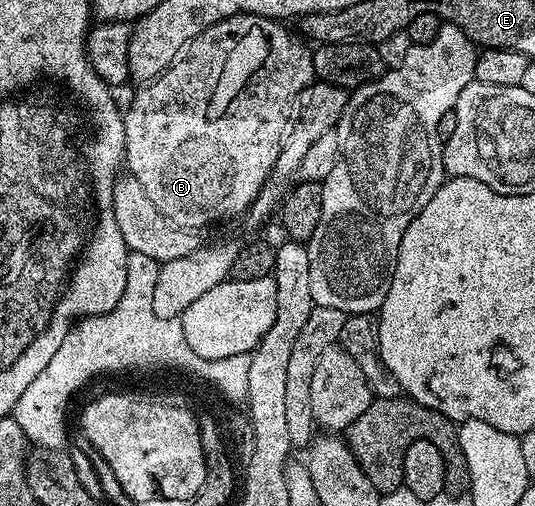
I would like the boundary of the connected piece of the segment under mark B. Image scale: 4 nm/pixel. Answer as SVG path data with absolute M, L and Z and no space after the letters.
M230 16L228 19L211 24L201 36L188 45L186 51L161 76L147 81L144 88L132 100L132 105L124 112L124 129L126 130L126 146L124 147L124 164L127 171L138 181L142 190L146 190L146 198L154 202L157 212L166 214L170 222L189 230L204 228L215 220L224 220L227 216L247 213L256 195L268 181L274 162L278 158L284 138L294 119L294 109L297 107L302 90L313 83L316 71L312 65L312 52L303 39L295 40L287 32L283 23L267 20L264 16Z

